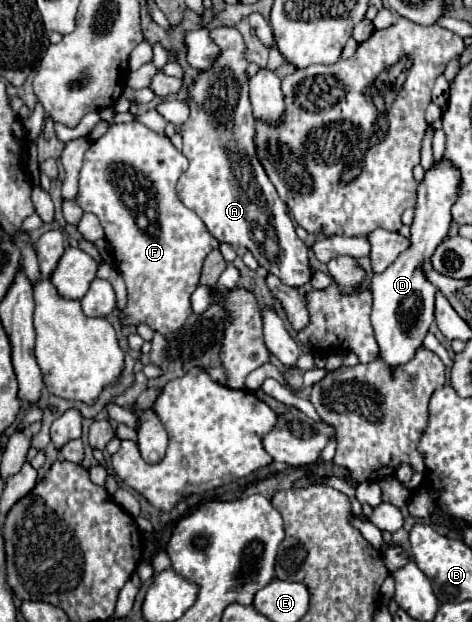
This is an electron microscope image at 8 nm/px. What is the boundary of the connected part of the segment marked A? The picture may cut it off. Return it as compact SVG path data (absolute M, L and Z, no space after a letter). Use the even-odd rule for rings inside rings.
M216 27L210 29L210 39L220 47L220 55L212 63L212 67L200 71L200 75L194 79L194 85L188 91L188 97L184 99L190 107L190 117L186 123L178 127L178 133L182 135L182 155L188 159L188 169L182 173L176 185L176 193L180 201L198 213L198 217L206 223L208 231L220 241L236 247L246 247L260 267L264 267L268 273L276 275L284 285L290 287L302 287L310 281L312 271L308 263L308 247L304 241L298 239L294 231L292 217L288 215L286 203L278 197L274 185L270 183L264 167L258 161L256 153L256 129L254 129L254 117L252 117L252 105L248 99L248 59L246 59L246 43L238 29L232 27Z

